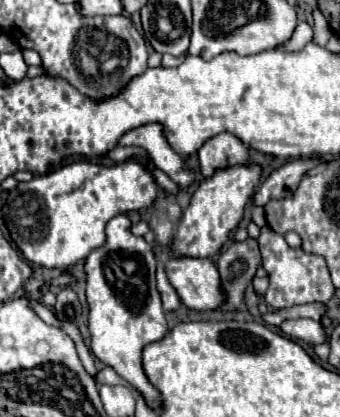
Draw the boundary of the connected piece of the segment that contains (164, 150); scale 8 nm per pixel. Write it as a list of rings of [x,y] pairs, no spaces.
[[[140,125],[140,129],[130,129],[120,137],[118,145],[134,145],[148,151],[154,165],[164,171],[180,189],[188,189],[194,185],[194,171],[186,165],[184,157],[180,157],[164,137],[164,125]]]

